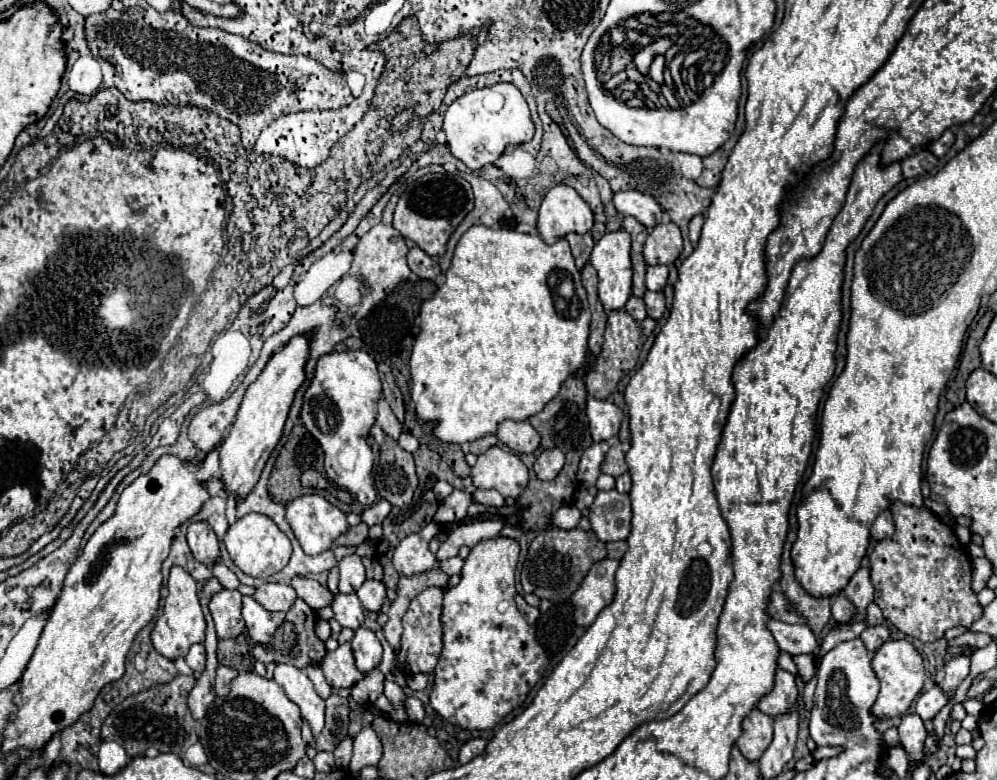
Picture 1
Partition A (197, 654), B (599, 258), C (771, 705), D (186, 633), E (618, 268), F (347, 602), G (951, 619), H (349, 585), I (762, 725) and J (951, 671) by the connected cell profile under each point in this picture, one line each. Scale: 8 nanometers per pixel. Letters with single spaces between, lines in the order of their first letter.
A
B E
C
D
F
G
H
I
J

